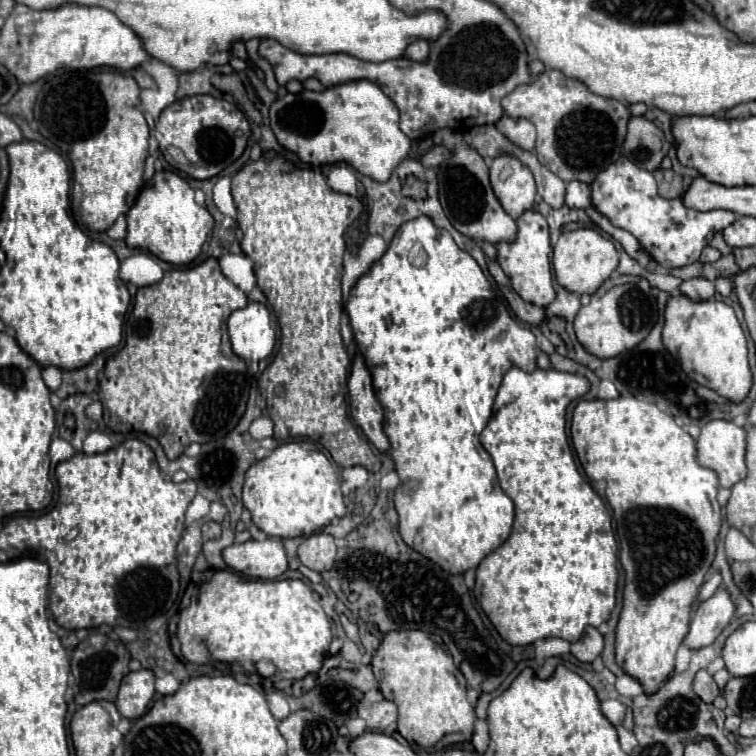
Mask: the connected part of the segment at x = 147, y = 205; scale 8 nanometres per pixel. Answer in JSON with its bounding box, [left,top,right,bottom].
[126,171,214,265]

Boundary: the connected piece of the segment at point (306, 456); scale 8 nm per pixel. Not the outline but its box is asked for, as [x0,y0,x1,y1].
[242,441,346,539]

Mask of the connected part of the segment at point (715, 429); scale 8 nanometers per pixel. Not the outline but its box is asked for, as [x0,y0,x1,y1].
[696,419,746,487]

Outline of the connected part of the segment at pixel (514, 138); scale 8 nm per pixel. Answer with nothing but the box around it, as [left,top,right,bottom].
[496,115,536,151]

